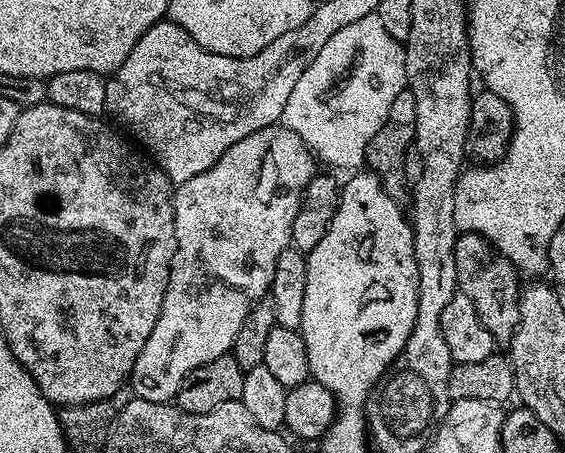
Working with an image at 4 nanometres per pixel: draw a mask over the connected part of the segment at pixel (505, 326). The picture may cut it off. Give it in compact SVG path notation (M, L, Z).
M473 231L457 234L454 265L458 269L456 286L459 294L470 297L470 301L474 301L474 309L478 309L478 317L482 317L482 325L490 329L496 340L511 340L520 320L522 282L520 283L521 276L516 266L505 255L500 254L491 243L485 241L481 235L475 235Z

